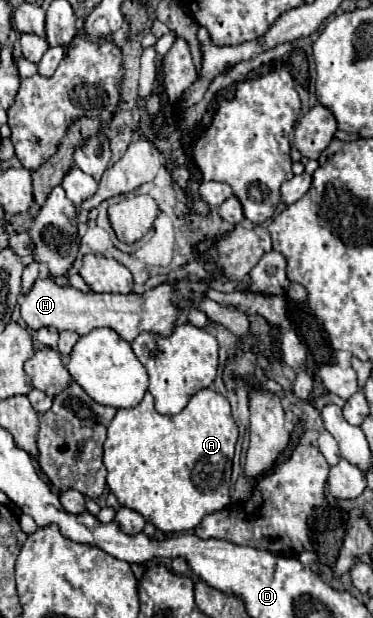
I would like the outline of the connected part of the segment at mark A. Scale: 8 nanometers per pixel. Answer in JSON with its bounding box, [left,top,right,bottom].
[104,389,238,533]

